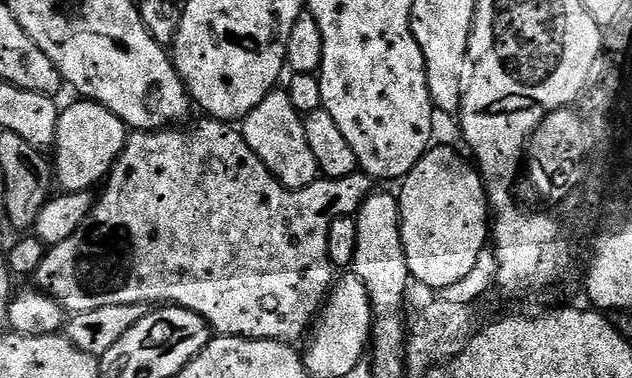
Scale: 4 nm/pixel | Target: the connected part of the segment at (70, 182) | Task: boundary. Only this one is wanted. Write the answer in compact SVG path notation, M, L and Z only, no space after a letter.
M83 98L77 101L61 111L54 145L54 180L65 192L95 189L95 184L99 185L111 172L130 135L129 129L106 106Z

